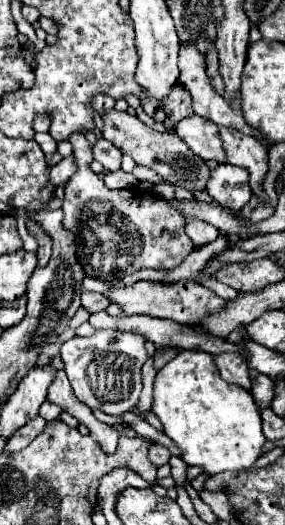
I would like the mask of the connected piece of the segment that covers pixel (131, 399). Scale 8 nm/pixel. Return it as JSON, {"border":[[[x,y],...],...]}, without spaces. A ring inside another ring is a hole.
{"border":[[[98,329],[92,337],[72,337],[60,349],[66,365],[66,375],[78,401],[90,409],[100,409],[108,415],[122,415],[138,405],[142,391],[140,369],[148,357],[144,349],[146,339],[136,333],[122,333],[116,329]],[[112,385],[112,393],[110,393]]]}

